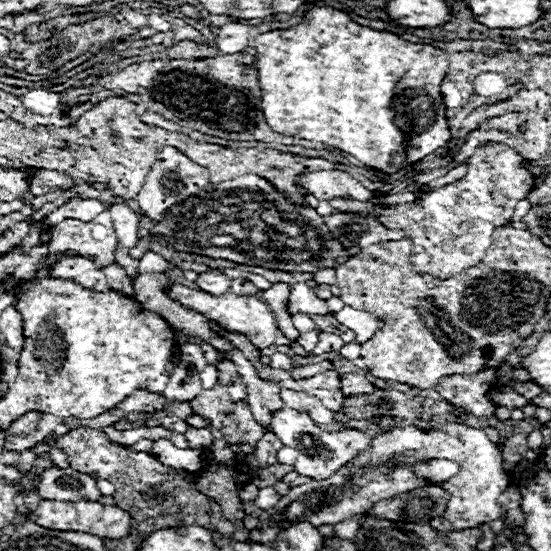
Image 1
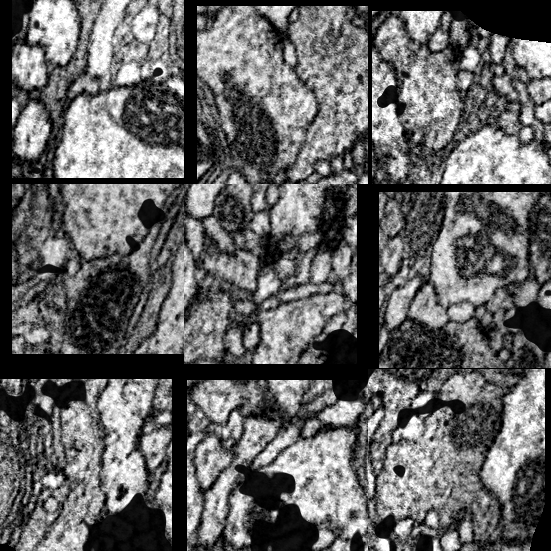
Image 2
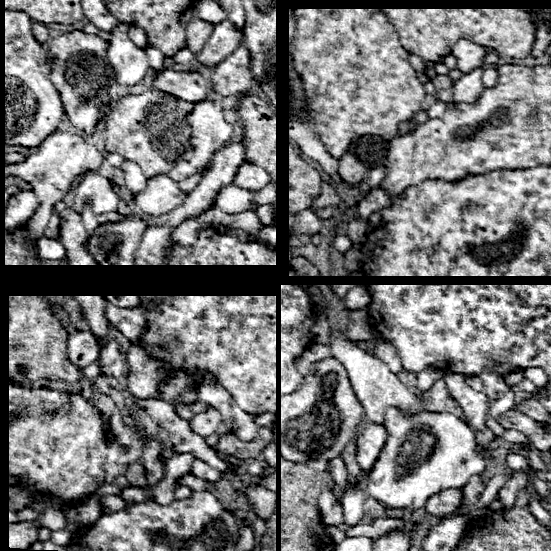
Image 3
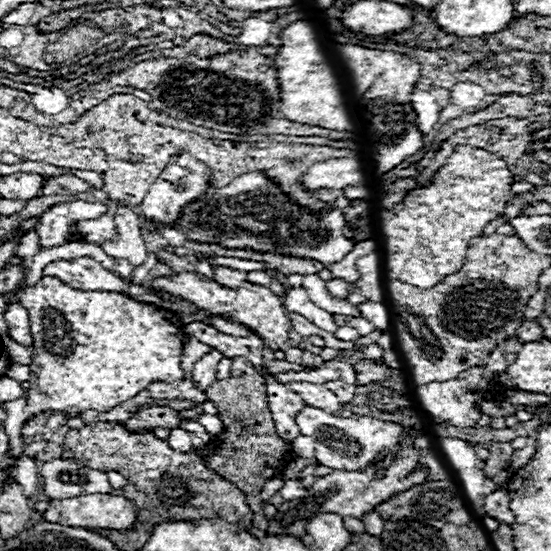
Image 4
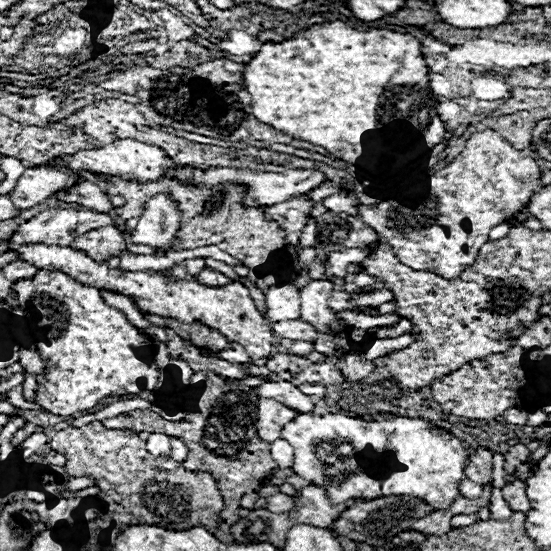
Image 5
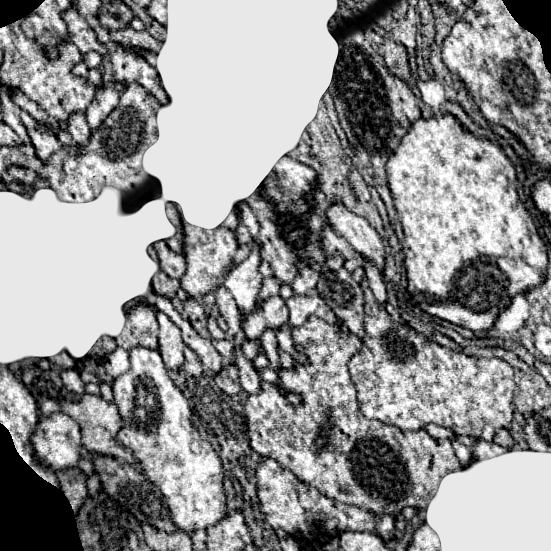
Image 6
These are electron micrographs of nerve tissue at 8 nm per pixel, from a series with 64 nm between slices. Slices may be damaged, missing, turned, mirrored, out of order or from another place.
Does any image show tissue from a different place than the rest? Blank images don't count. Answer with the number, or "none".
3

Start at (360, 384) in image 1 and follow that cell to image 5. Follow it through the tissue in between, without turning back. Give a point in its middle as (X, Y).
(354, 368)

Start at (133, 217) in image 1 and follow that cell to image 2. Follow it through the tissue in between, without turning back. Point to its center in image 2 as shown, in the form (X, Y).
(209, 458)

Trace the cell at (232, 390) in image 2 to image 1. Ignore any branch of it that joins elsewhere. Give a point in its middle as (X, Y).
(175, 179)

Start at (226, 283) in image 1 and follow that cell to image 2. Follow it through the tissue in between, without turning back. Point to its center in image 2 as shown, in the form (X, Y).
(251, 337)

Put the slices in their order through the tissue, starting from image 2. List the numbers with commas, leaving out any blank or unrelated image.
2, 5, 6, 4, 1

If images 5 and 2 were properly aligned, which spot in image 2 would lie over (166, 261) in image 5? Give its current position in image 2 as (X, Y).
(243, 392)

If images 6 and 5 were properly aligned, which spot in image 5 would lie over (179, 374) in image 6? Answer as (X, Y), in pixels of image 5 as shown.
(323, 409)

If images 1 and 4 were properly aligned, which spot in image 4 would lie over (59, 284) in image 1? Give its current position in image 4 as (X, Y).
(64, 282)

